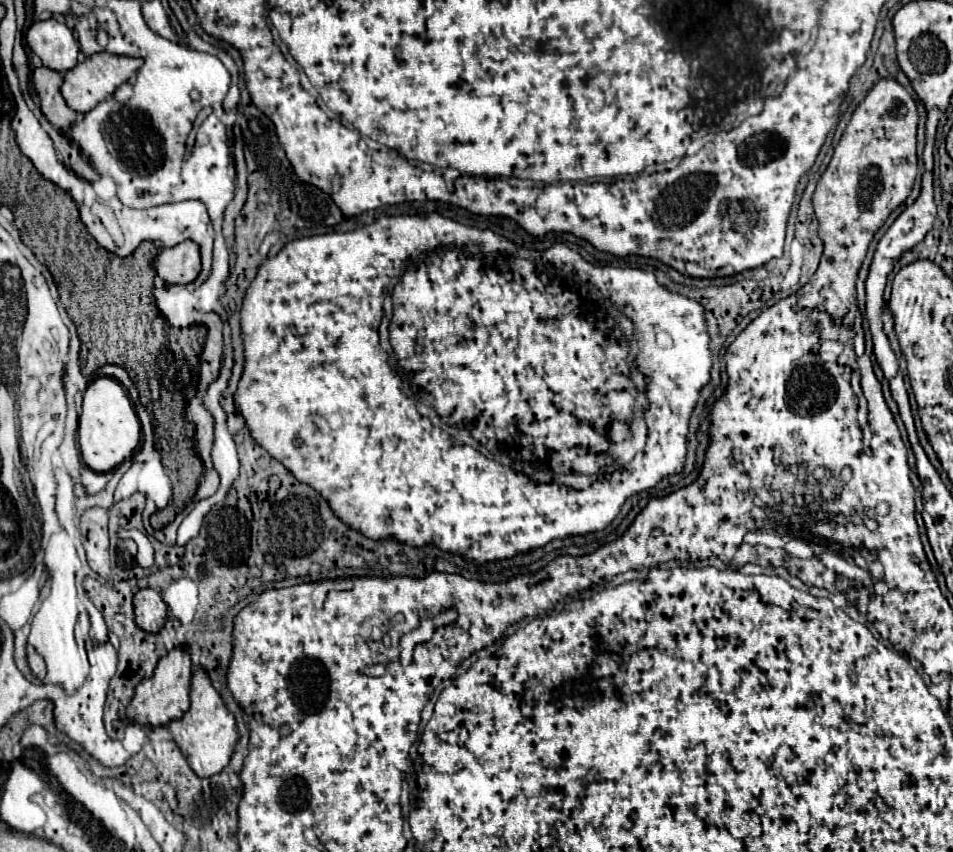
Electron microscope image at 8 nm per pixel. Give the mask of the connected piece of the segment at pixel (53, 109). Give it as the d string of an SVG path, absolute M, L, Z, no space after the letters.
M39 67L33 71L33 85L41 97L41 111L43 115L63 131L67 131L73 123L77 113L67 107L63 95L61 95L61 83L63 77L47 67Z

